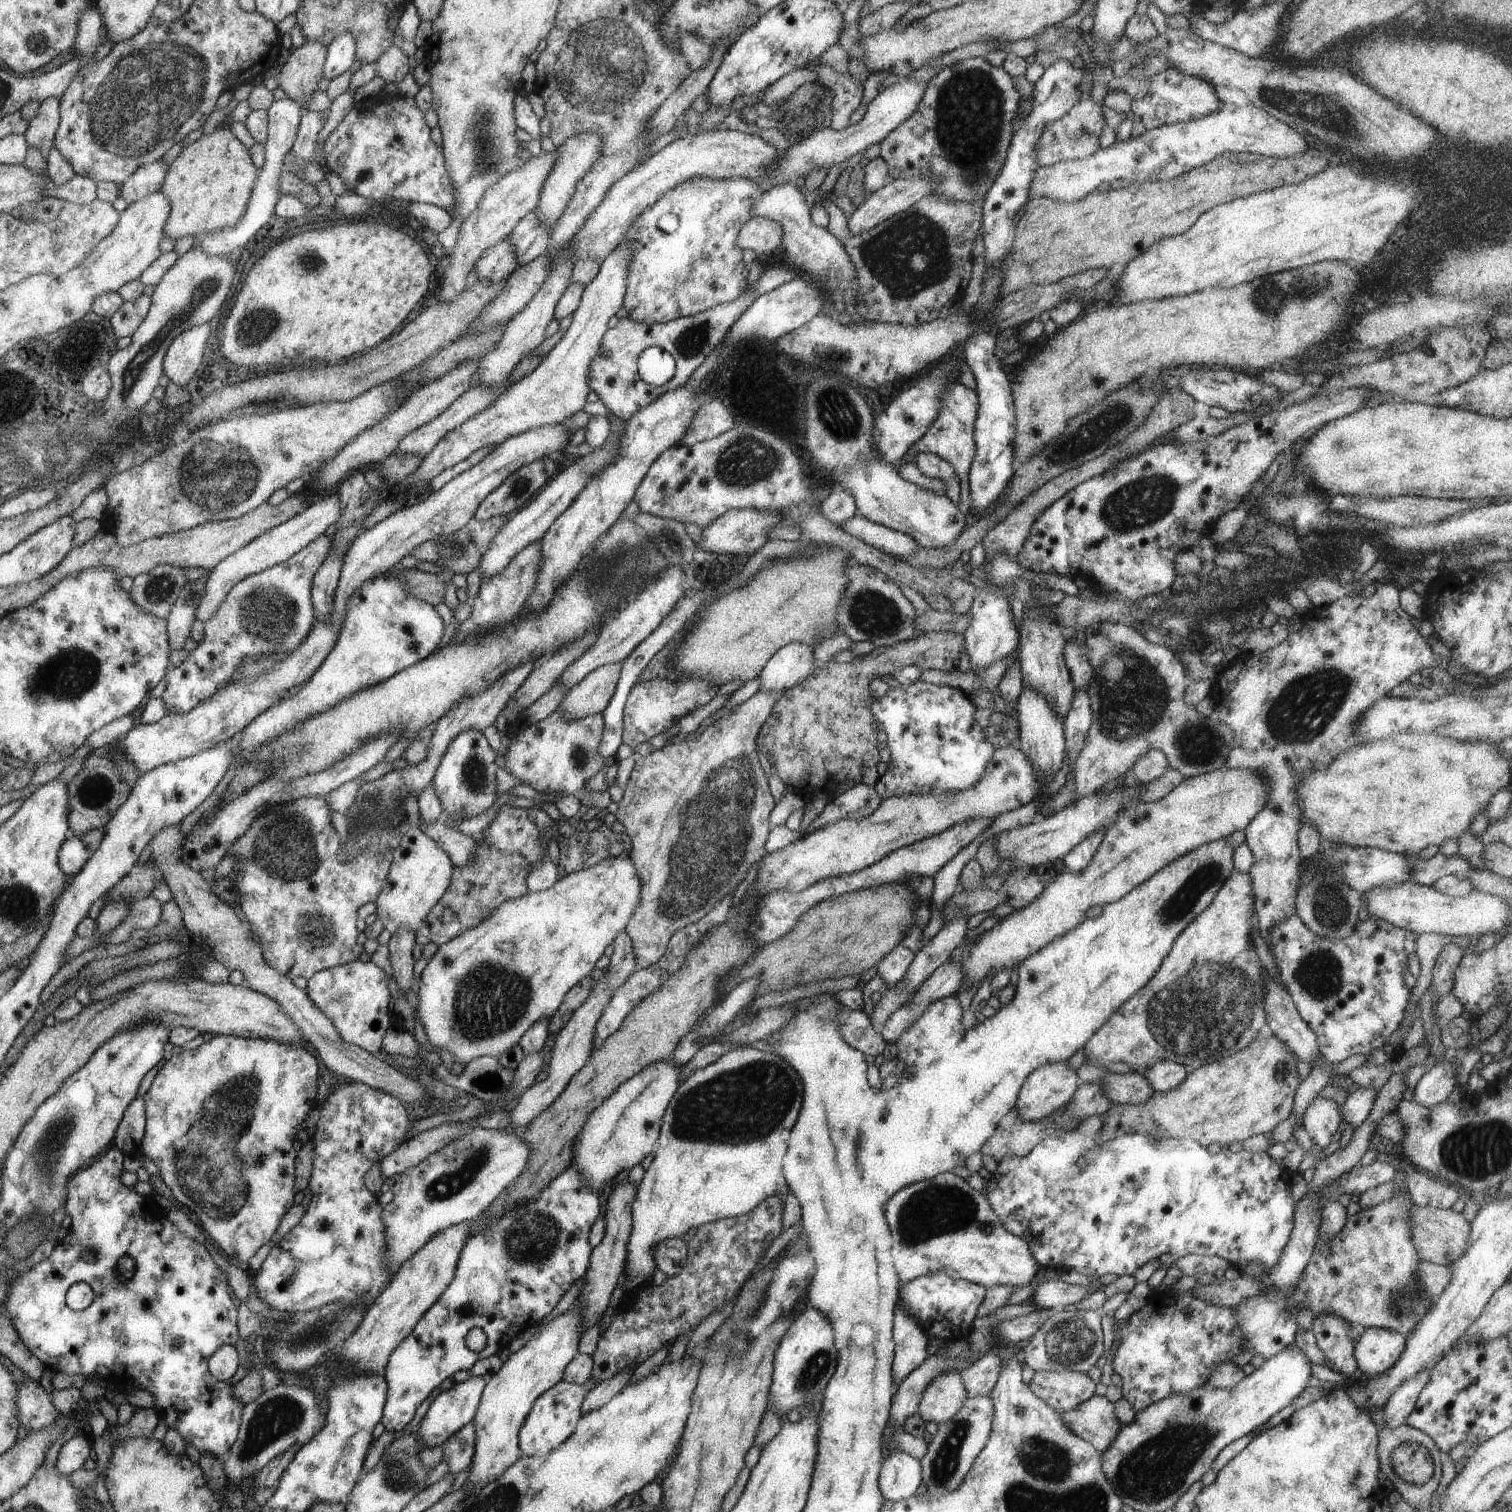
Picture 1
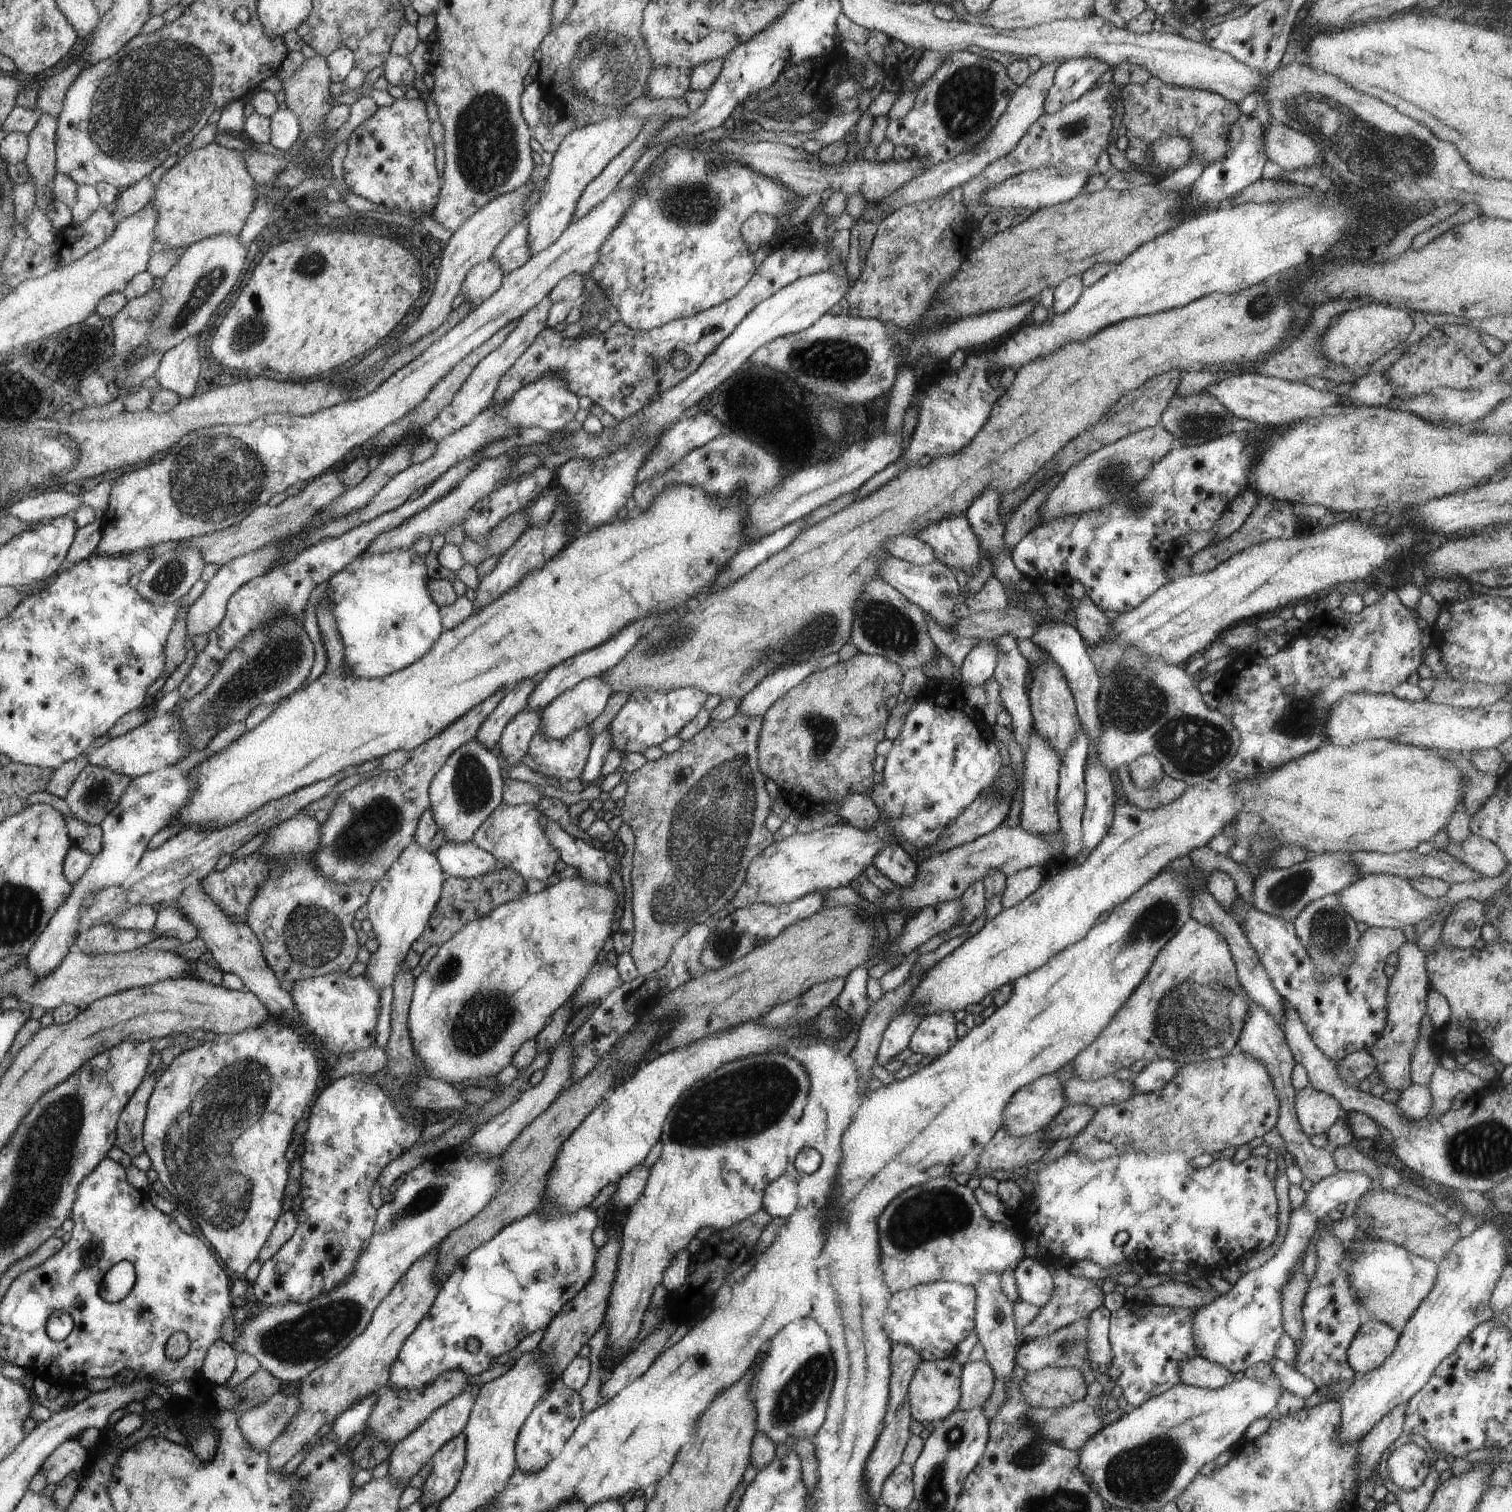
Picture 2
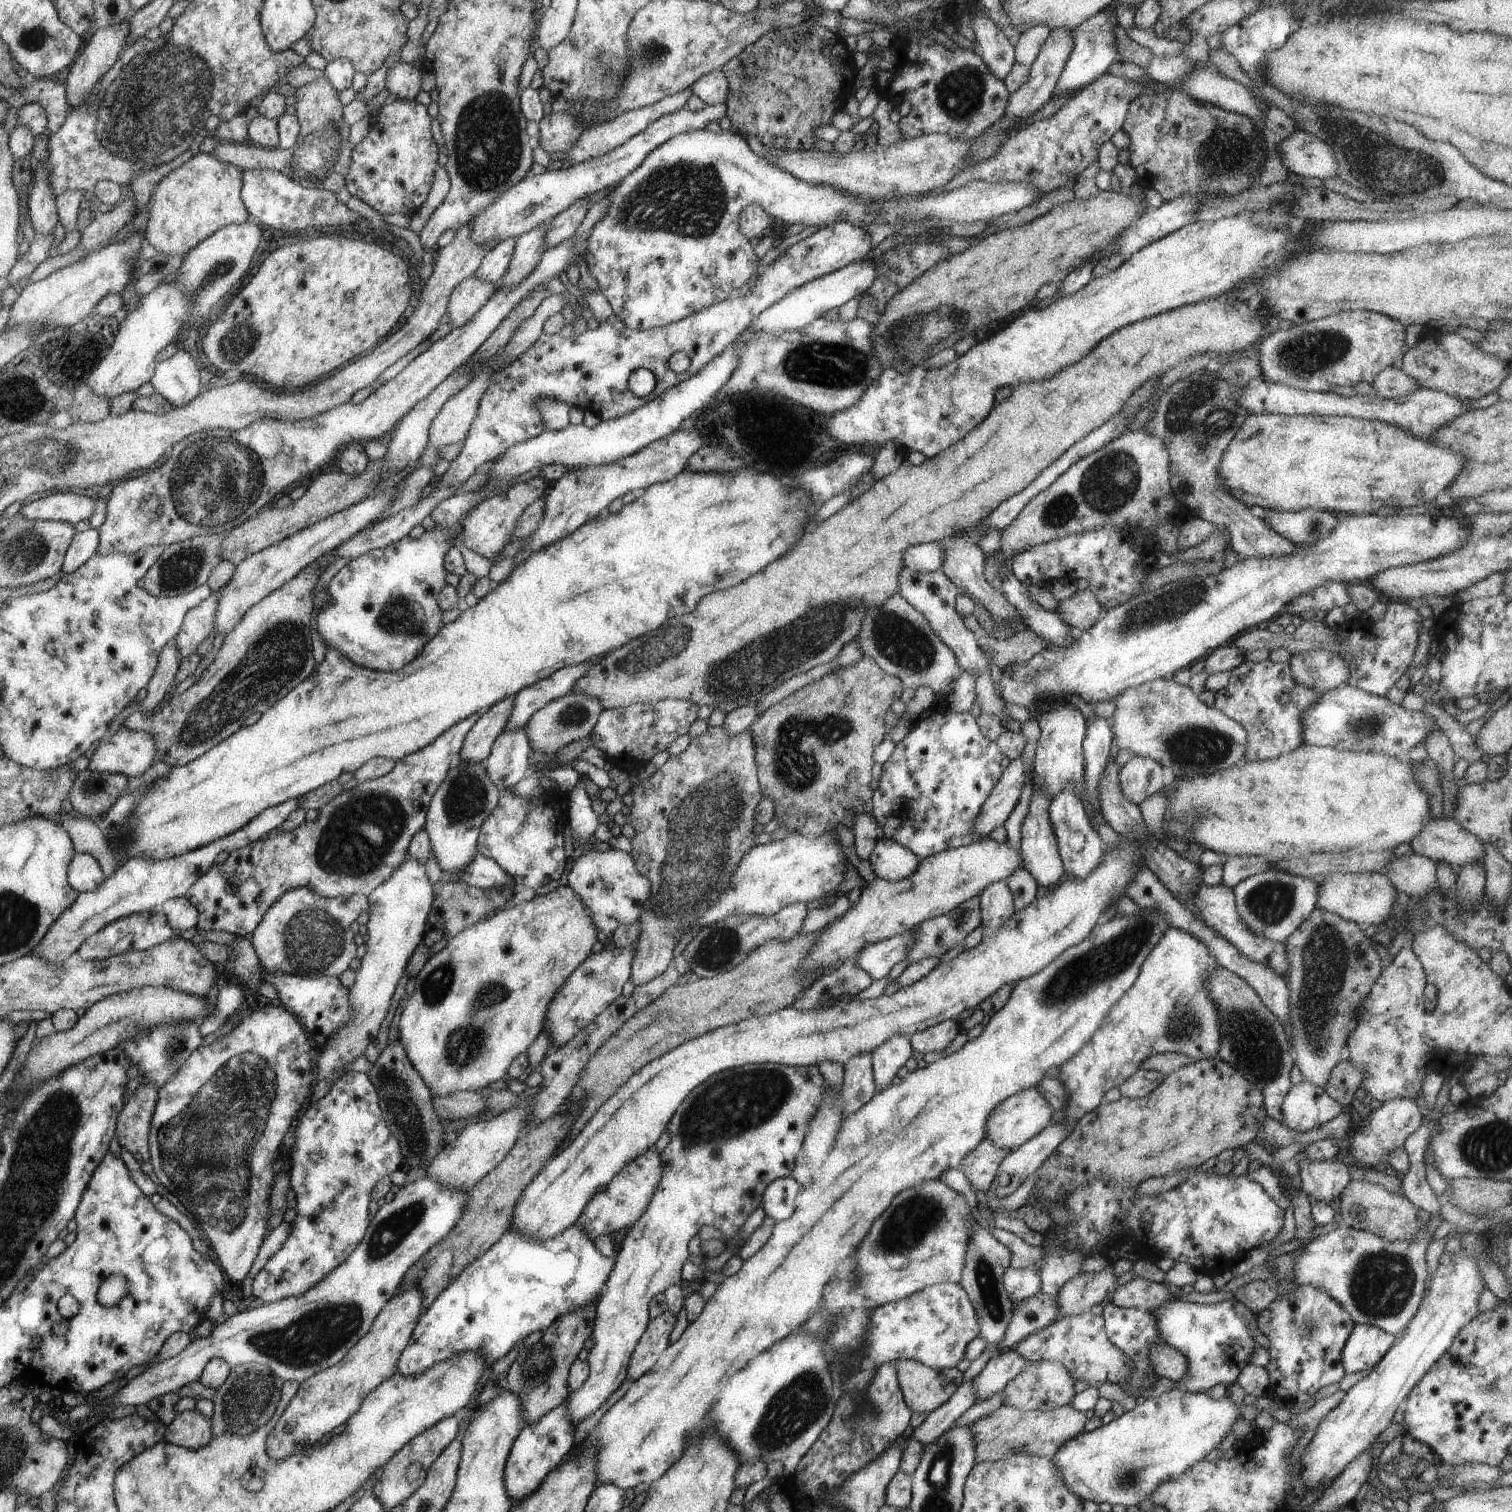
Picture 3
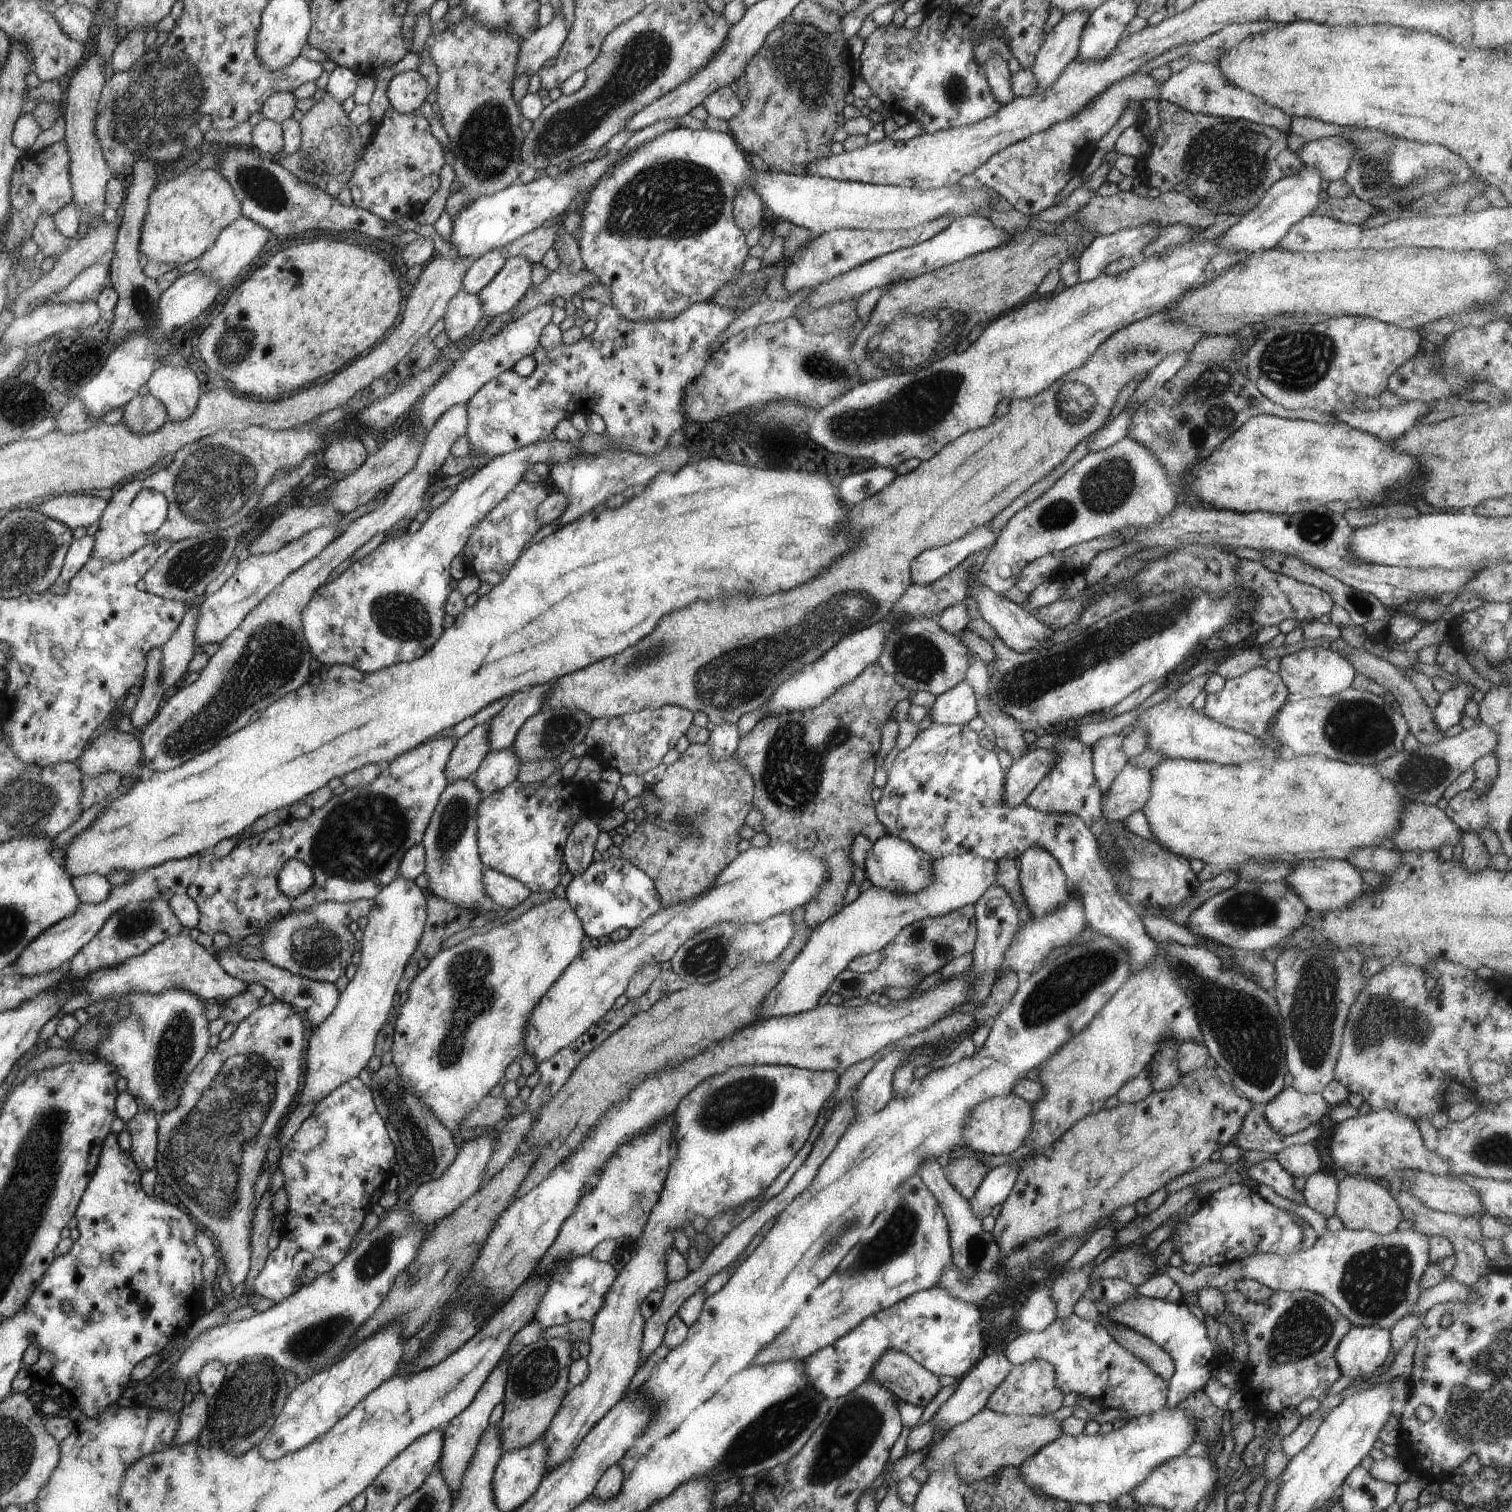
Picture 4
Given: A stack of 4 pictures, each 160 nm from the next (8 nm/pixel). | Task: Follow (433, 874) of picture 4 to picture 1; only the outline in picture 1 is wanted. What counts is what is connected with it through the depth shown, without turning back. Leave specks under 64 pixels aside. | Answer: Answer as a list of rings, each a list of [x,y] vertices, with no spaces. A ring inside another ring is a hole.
[[[462,730],[462,733],[454,738],[449,750],[446,750],[432,785],[445,811],[464,810],[466,819],[470,819],[486,812],[496,801],[496,796],[499,796],[494,784],[496,770],[496,752],[488,746],[483,732]]]

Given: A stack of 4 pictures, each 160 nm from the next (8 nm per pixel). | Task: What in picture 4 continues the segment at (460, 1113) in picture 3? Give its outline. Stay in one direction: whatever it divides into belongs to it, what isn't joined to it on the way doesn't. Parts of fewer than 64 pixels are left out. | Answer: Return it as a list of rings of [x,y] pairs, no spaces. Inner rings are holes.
[[[487,1095],[482,1098],[478,1105],[475,1105],[472,1112],[465,1118],[463,1124],[468,1128],[475,1128],[478,1126],[494,1126],[496,1122],[507,1119],[510,1114],[508,1112],[508,1102],[504,1096],[499,1098],[492,1098]]]

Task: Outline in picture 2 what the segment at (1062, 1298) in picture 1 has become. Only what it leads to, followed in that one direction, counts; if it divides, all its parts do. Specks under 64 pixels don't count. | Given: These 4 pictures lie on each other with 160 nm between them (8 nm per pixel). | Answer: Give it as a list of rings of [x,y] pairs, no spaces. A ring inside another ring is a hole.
[[[1026,1257],[1013,1272],[1018,1288],[1018,1299],[1038,1308],[1044,1307],[1054,1296],[1056,1284],[1047,1270],[1045,1262]]]

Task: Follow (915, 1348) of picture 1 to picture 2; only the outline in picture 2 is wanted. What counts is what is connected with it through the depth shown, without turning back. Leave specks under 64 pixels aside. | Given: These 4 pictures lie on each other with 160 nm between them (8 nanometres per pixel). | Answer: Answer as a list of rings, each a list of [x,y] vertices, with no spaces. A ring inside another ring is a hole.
[[[892,1344],[890,1366],[890,1400],[887,1413],[889,1417],[900,1410],[900,1406],[907,1402],[907,1393],[910,1382],[914,1378],[914,1372],[918,1370],[922,1356],[920,1350],[914,1350],[906,1344]]]

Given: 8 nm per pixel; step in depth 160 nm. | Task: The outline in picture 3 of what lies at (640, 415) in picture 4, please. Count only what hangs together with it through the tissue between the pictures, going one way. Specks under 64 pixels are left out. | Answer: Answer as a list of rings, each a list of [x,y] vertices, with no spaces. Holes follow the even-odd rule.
[[[839,222],[833,225],[822,227],[812,236],[794,244],[782,253],[778,258],[773,260],[767,267],[760,271],[759,277],[751,287],[751,293],[744,297],[740,295],[729,296],[725,301],[713,304],[705,309],[699,310],[697,313],[691,314],[689,317],[682,320],[663,326],[654,327],[637,331],[627,327],[614,314],[612,305],[608,299],[600,292],[590,292],[584,297],[588,303],[590,312],[598,320],[599,326],[594,330],[587,330],[579,336],[571,338],[562,338],[558,335],[547,335],[542,333],[540,338],[529,346],[529,349],[521,354],[510,366],[492,372],[488,389],[485,390],[484,396],[481,398],[481,404],[477,410],[477,418],[473,422],[472,428],[469,430],[469,436],[465,438],[460,454],[451,462],[447,471],[437,478],[434,491],[427,498],[421,498],[416,506],[401,510],[392,516],[389,516],[383,521],[378,520],[372,526],[362,529],[352,538],[344,541],[337,546],[329,555],[332,555],[335,560],[338,557],[346,557],[355,559],[363,554],[369,553],[374,549],[381,549],[393,542],[400,541],[404,538],[416,524],[420,524],[426,516],[428,516],[433,508],[442,500],[452,496],[453,492],[464,483],[469,476],[474,474],[475,470],[484,464],[484,462],[496,461],[498,457],[502,457],[509,448],[518,445],[521,442],[529,441],[532,437],[536,438],[544,432],[545,424],[542,420],[541,411],[538,410],[537,402],[540,399],[554,399],[563,403],[568,403],[571,407],[576,406],[584,411],[593,411],[598,414],[603,421],[623,417],[628,413],[634,412],[637,408],[644,406],[647,402],[652,402],[655,398],[661,396],[666,389],[672,389],[677,384],[688,380],[691,376],[698,374],[713,358],[716,358],[722,351],[738,340],[742,333],[749,328],[751,322],[769,306],[775,302],[782,300],[789,292],[795,288],[801,287],[803,284],[808,284],[814,279],[830,274],[831,272],[840,270],[846,265],[862,260],[870,250],[872,250],[872,240],[870,232],[864,231],[862,227],[858,228],[852,223]],[[678,351],[685,352],[690,358],[690,368],[683,373],[674,372],[669,365],[670,357]],[[638,368],[647,368],[652,371],[656,377],[656,386],[654,390],[647,394],[646,397],[633,395],[628,388],[628,379],[630,374]]]

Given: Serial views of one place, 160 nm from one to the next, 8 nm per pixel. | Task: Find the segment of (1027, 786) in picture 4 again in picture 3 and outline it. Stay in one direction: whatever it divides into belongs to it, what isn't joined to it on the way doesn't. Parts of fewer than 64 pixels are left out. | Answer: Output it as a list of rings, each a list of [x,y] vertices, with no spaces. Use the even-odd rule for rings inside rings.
[[[1022,757],[1011,759],[1009,766],[1003,770],[996,786],[992,789],[991,795],[982,805],[975,822],[978,835],[988,838],[990,832],[1006,822],[1018,804],[1028,770]]]

